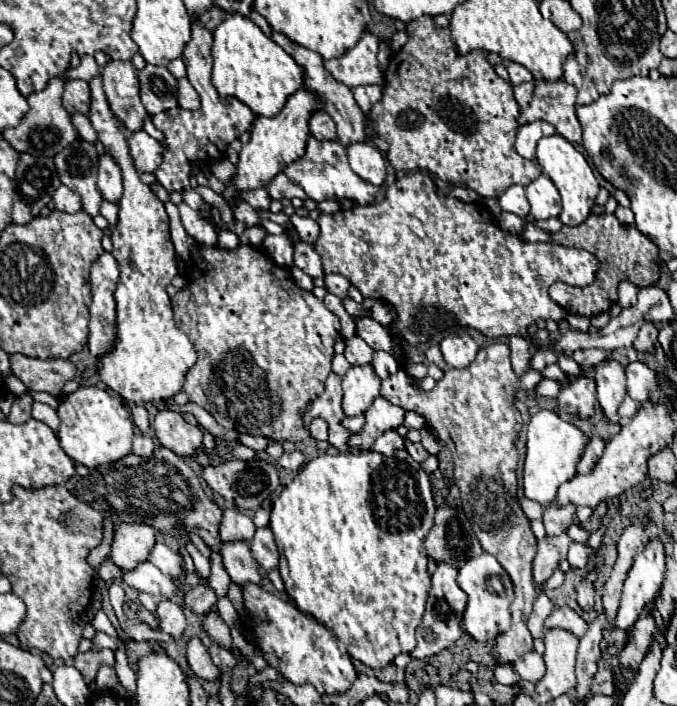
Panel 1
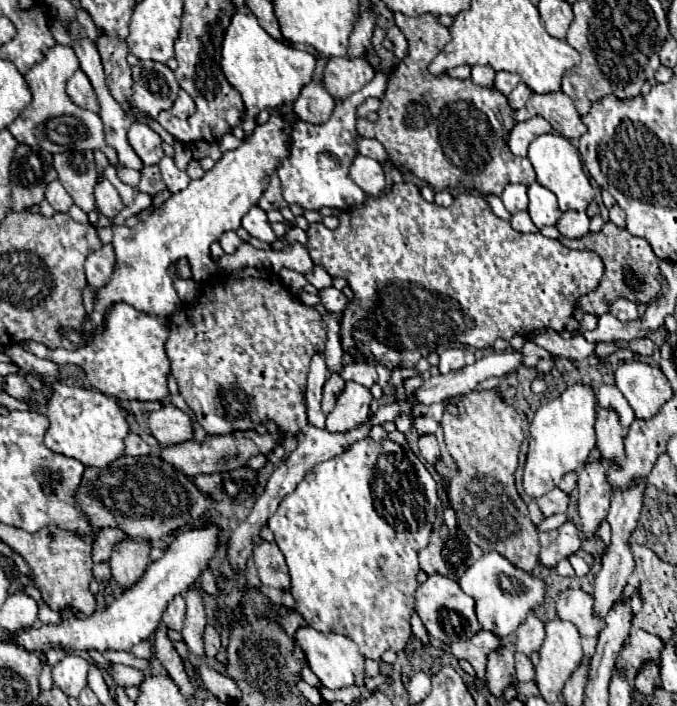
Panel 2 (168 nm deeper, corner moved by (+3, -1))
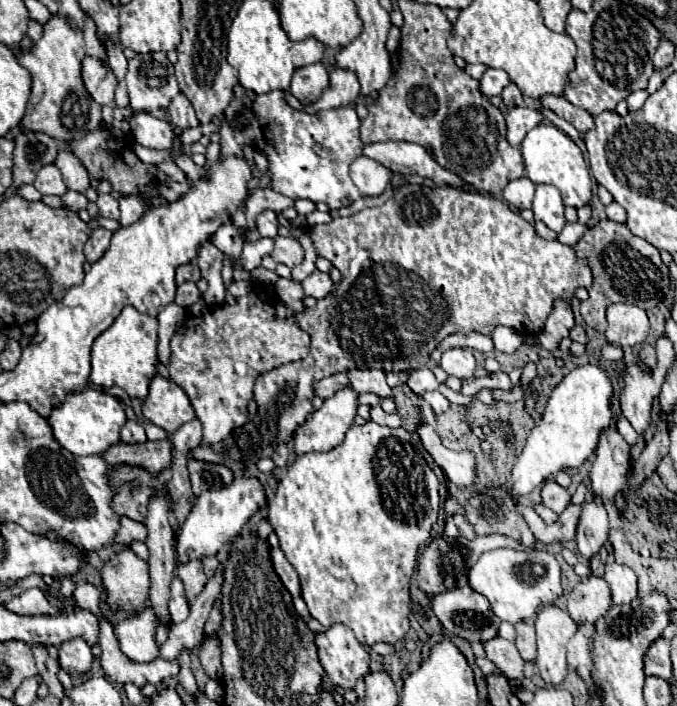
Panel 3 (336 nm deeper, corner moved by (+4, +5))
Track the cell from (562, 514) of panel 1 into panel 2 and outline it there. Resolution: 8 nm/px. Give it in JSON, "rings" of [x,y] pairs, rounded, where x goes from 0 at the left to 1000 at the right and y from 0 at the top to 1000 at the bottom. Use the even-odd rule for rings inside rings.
{"rings":[[[824,690],[815,693],[812,698],[801,701],[792,710],[795,710],[795,718],[804,732],[815,732],[821,727],[836,727],[836,718],[839,718],[839,701],[830,698]]]}

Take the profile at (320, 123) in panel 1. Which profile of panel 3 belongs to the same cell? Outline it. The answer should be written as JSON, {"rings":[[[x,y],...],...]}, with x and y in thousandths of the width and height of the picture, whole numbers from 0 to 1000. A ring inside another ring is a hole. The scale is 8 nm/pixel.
{"rings":[[[462,89],[462,92],[445,95],[433,103],[430,132],[448,149],[456,149],[456,146],[465,146],[474,137],[477,126],[483,120],[486,120],[486,106],[483,106],[480,95],[474,89]]]}

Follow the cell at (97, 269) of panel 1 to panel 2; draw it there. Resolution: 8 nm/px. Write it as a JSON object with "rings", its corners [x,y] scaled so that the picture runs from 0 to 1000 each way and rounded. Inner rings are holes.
{"rings":[[[151,347],[151,353],[130,361],[124,381],[127,381],[127,395],[139,421],[154,404],[160,404],[160,395],[165,392],[168,378],[171,378],[171,361],[165,347]]]}

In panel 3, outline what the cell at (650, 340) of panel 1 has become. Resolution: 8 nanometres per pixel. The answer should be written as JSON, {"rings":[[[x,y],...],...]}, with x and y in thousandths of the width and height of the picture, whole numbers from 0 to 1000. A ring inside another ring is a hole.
{"rings":[[[950,489],[947,497],[944,497],[944,506],[947,506],[947,511],[950,511],[959,523],[965,523],[968,514],[970,514],[970,503],[968,503],[968,494],[965,494],[962,489]]]}

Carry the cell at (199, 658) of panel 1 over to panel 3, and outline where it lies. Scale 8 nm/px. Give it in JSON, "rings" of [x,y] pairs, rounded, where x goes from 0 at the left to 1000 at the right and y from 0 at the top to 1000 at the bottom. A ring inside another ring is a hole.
{"rings":[[[294,792],[288,795],[276,795],[276,797],[267,797],[261,803],[261,817],[270,823],[273,829],[273,840],[276,840],[276,848],[279,854],[300,837],[303,826],[306,826],[306,817],[300,812],[300,800]]]}

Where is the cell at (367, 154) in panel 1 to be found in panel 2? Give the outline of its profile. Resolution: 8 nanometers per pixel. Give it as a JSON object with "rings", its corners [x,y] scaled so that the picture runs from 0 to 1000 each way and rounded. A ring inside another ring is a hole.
{"rings":[[[526,220],[517,234],[517,251],[523,259],[547,279],[555,279],[567,271],[567,242],[564,234],[552,225],[544,225],[538,220]]]}

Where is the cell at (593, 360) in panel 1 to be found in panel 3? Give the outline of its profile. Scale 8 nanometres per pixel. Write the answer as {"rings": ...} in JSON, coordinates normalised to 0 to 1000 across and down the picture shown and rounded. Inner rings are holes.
{"rings":[[[908,429],[897,435],[897,469],[894,477],[900,486],[914,492],[935,492],[950,486],[959,472],[956,443],[941,432]]]}

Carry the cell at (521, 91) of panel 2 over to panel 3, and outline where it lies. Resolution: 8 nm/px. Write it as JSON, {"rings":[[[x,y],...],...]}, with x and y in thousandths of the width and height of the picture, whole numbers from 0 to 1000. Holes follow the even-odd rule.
{"rings":[[[752,118],[752,120],[743,126],[740,137],[743,137],[743,146],[746,146],[749,152],[775,149],[775,143],[773,143],[773,135],[770,135],[770,129],[764,126],[764,120],[761,120],[761,118]]]}

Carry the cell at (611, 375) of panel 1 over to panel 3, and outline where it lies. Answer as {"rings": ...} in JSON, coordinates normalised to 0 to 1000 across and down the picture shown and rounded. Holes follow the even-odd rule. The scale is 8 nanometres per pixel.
{"rings":[[[900,605],[891,610],[879,644],[882,650],[870,670],[873,698],[891,712],[908,710],[908,704],[926,690],[926,670],[932,664],[929,630],[908,605]]]}

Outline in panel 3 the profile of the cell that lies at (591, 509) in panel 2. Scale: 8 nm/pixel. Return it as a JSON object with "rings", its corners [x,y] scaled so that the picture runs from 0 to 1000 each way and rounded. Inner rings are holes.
{"rings":[[[867,704],[861,712],[861,727],[849,758],[855,783],[864,792],[873,792],[879,783],[885,783],[885,778],[897,766],[897,752],[900,752],[900,741],[891,712],[882,704]]]}

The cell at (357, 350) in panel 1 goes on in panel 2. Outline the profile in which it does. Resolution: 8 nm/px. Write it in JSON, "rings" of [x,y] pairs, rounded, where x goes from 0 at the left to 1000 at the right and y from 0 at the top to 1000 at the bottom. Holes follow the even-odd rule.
{"rings":[[[517,511],[514,517],[508,517],[502,531],[511,540],[526,540],[544,551],[558,540],[558,528],[555,528],[552,517],[544,517],[541,511]]]}

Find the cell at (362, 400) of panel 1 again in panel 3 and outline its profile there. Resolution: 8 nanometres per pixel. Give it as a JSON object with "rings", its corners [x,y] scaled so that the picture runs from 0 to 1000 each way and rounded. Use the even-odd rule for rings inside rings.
{"rings":[[[518,548],[480,565],[474,579],[462,582],[433,613],[433,639],[448,644],[456,639],[489,639],[507,622],[527,588],[527,559]]]}

